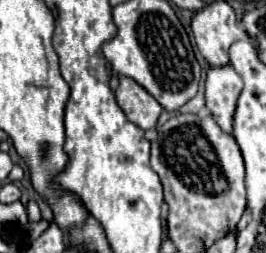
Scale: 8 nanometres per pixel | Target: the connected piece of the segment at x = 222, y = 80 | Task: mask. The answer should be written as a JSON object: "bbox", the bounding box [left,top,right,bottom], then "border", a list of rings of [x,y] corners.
{"bbox":[206,65,242,133],"border":[[[232,65],[208,67],[206,71],[206,107],[212,111],[216,123],[230,133],[232,131],[232,111],[236,107],[236,95],[242,91],[242,79]]]}

